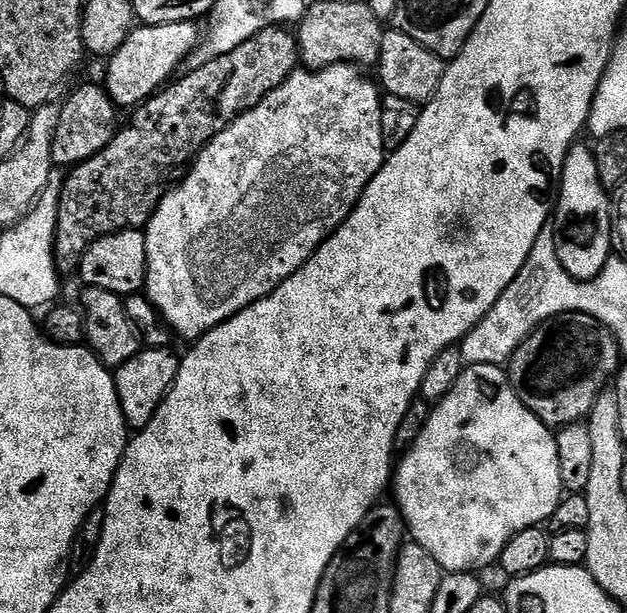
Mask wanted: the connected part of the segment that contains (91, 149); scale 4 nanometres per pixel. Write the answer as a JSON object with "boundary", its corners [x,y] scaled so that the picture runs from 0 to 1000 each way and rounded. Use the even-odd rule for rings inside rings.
{"boundary":[[[139,135],[134,142],[123,144],[108,158],[107,170],[102,166],[94,176],[91,217],[85,217],[83,268],[89,274],[112,276],[161,250],[161,243],[174,237],[185,217],[187,202],[191,199],[188,186],[191,188],[191,183],[183,168],[159,137],[156,142],[152,135]]]}

